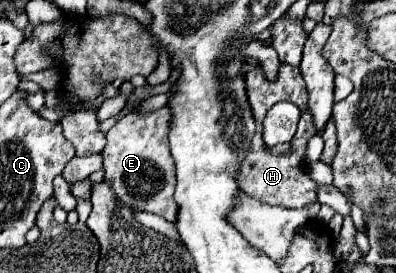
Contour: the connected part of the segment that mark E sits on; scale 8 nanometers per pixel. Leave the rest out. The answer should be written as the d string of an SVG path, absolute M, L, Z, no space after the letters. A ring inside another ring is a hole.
M163 106L153 112L141 114L139 110L131 108L127 116L123 116L109 132L107 132L107 146L103 148L103 170L105 170L105 180L113 188L117 200L127 204L133 210L145 210L153 212L167 222L175 224L177 222L177 202L173 198L175 192L175 162L169 152L169 126L171 126L171 108Z

